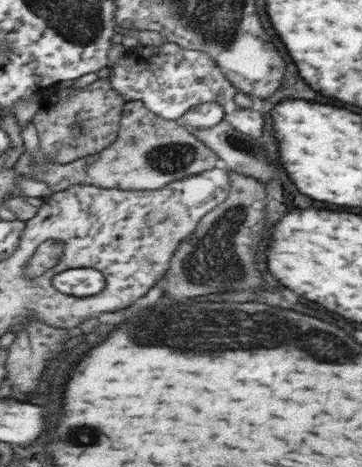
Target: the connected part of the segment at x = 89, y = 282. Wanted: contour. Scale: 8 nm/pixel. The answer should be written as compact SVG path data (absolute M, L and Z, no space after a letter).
M76 268L57 273L51 285L68 296L91 297L104 289L105 278L96 269Z

